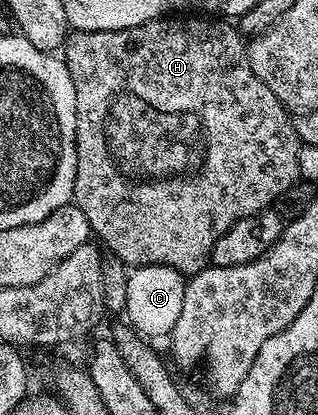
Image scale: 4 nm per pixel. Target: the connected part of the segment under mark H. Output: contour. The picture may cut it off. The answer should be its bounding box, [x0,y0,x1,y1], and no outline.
[62,16,302,276]

